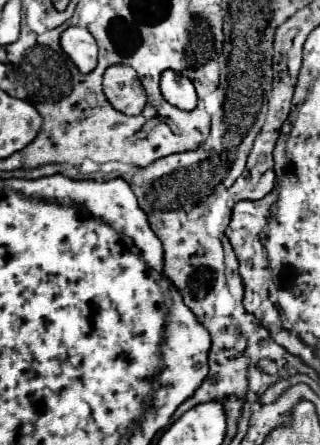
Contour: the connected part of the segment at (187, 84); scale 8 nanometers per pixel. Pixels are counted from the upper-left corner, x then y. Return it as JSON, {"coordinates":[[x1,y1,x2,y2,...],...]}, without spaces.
{"coordinates":[[165,70,161,76,161,94,163,98,181,108,181,110,193,110,197,106,197,94,189,78,181,76,175,70]]}

